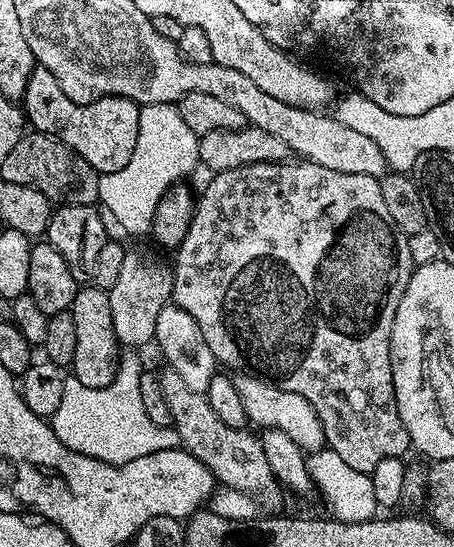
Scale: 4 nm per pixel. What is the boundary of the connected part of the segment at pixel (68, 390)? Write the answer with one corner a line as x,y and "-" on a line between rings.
123,348
118,370
109,386
84,386
73,376
64,379
61,403
49,422
63,445
73,452
97,457
108,464
132,461
157,450
180,447
175,428
158,426
142,405
140,380
145,364
140,355
142,353
136,348

